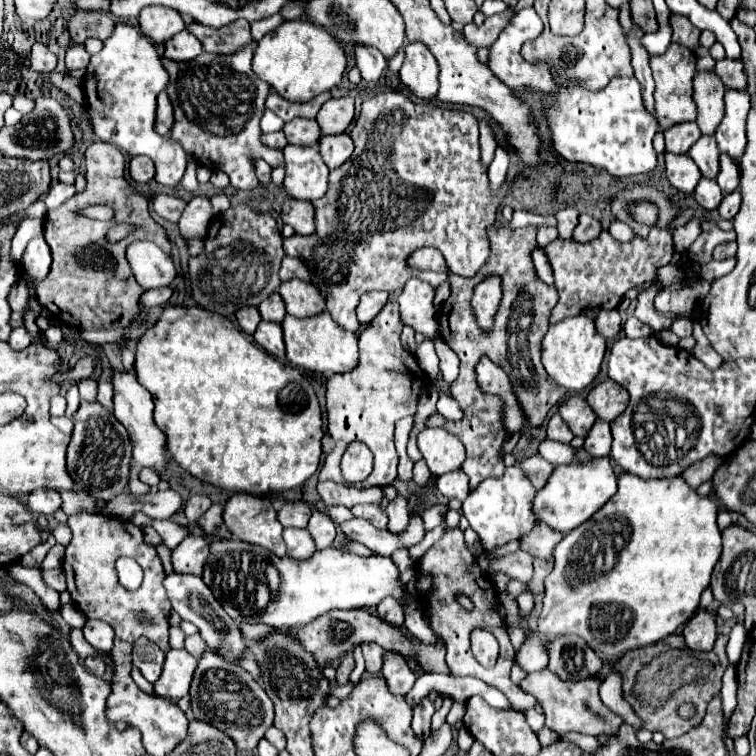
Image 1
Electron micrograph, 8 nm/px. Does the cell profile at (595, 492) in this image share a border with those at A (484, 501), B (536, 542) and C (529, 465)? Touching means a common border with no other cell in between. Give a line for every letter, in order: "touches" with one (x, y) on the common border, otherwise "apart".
A: touches (533, 508)
B: touches (552, 528)
C: touches (547, 479)

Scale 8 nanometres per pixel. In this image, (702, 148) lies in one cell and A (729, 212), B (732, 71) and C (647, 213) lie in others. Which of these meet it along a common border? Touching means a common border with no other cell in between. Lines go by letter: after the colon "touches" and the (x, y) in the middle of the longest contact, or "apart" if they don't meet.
A: apart
B: apart
C: apart

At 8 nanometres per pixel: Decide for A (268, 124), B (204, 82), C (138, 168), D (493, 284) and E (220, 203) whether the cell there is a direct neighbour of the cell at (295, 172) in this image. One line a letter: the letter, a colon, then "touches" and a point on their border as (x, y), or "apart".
A: apart
B: touches (283, 158)
C: apart
D: apart
E: apart

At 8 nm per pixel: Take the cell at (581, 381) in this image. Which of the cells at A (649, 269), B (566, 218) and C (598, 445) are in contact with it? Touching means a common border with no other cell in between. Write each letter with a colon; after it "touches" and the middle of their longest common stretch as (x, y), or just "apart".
A: touches (571, 316)
B: apart
C: apart

